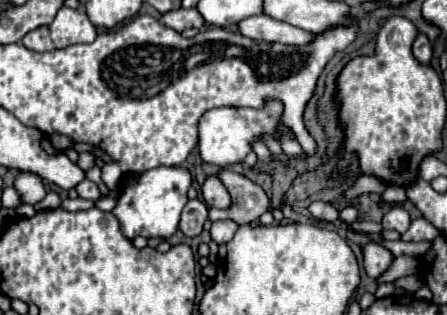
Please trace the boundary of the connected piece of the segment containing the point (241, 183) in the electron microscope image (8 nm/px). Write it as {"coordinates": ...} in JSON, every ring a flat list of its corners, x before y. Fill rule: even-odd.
{"coordinates":[[228,169,218,171,216,177,224,183,228,193,232,195,234,207,232,207,232,211,208,209,210,221,234,219,238,225,246,225,250,221,258,221,258,217,264,211,272,211,278,217,278,213,274,209,270,209,270,201,268,201,268,195,264,193,264,189,260,185,252,183,248,177,234,173,234,171,228,171]]}

